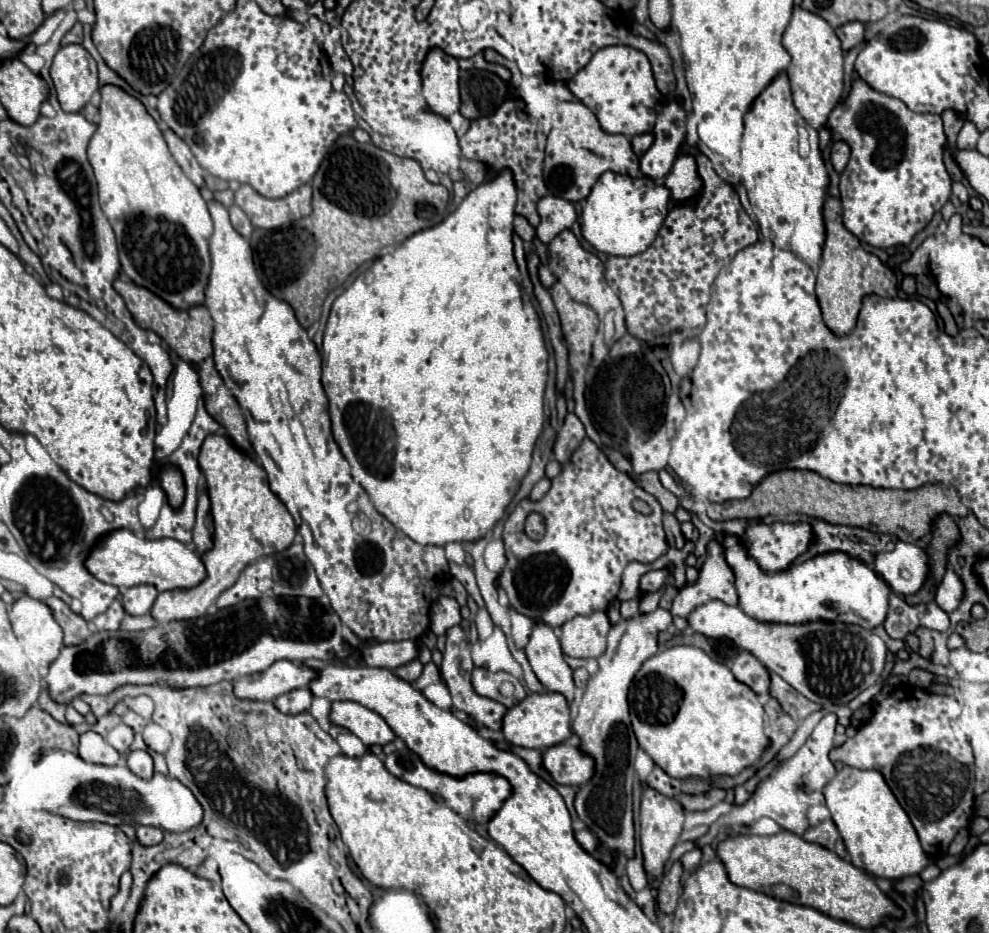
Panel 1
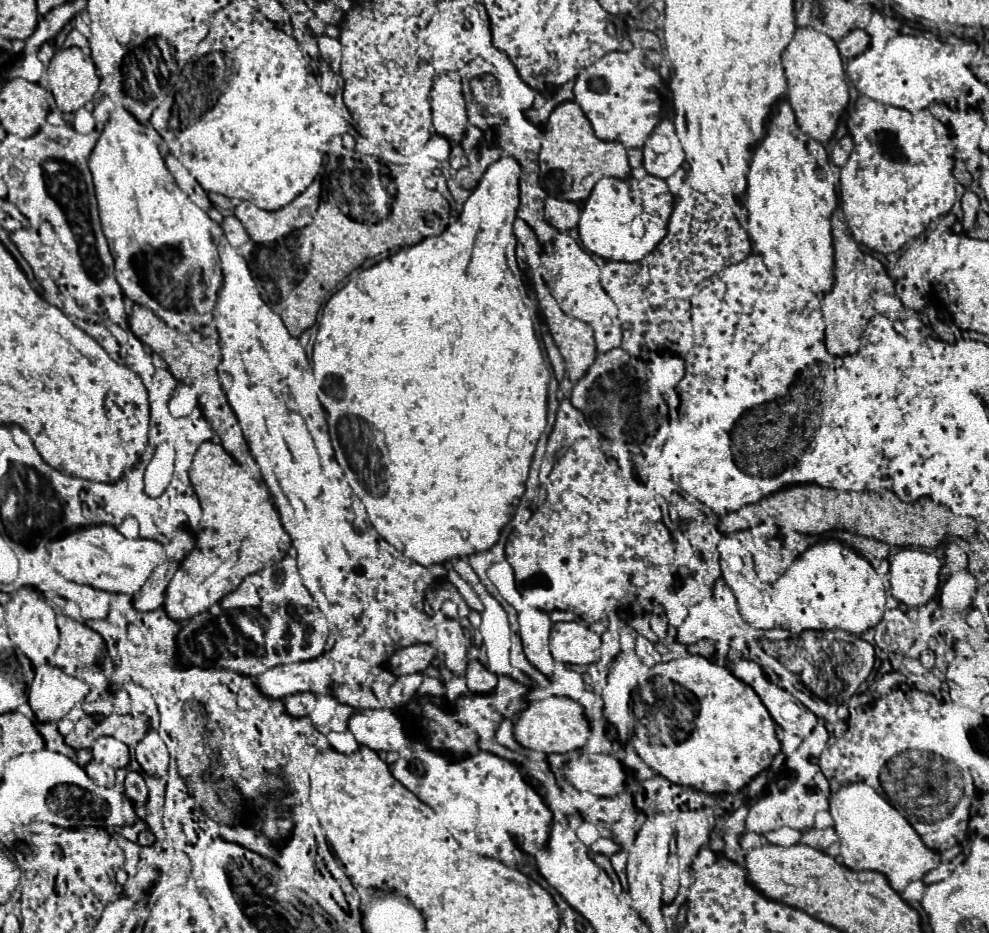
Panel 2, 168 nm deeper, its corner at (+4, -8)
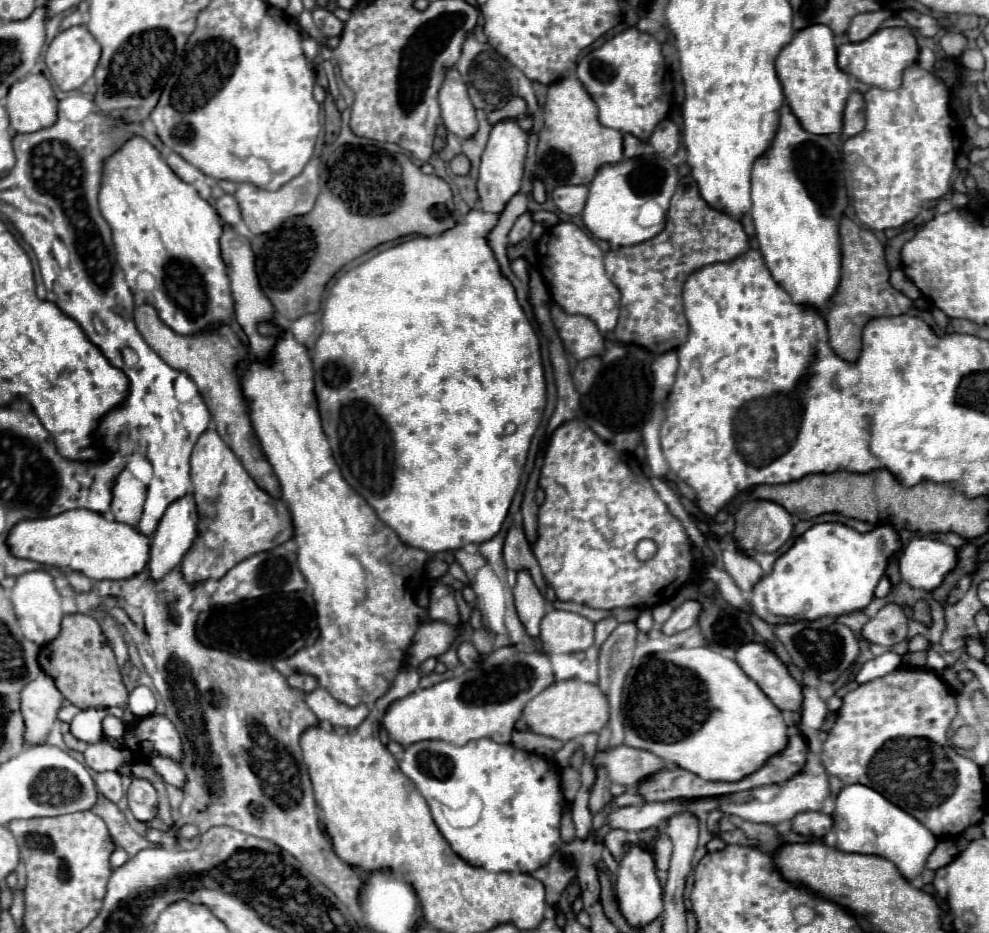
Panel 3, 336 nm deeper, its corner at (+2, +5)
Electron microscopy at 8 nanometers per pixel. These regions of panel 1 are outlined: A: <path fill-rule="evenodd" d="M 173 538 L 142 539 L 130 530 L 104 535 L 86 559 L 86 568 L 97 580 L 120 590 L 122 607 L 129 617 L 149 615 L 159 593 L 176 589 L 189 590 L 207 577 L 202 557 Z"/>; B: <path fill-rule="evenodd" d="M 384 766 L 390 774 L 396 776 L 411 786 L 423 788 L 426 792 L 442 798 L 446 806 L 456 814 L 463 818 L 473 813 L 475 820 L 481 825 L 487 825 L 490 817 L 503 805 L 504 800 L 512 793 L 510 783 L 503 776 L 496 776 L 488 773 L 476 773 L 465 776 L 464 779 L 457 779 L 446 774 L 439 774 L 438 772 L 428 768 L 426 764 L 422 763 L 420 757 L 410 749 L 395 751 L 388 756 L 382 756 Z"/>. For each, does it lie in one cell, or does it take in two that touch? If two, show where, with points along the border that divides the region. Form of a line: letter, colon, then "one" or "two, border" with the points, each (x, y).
A: two, border (120, 590), (132, 585), (148, 583), (158, 593)
B: one

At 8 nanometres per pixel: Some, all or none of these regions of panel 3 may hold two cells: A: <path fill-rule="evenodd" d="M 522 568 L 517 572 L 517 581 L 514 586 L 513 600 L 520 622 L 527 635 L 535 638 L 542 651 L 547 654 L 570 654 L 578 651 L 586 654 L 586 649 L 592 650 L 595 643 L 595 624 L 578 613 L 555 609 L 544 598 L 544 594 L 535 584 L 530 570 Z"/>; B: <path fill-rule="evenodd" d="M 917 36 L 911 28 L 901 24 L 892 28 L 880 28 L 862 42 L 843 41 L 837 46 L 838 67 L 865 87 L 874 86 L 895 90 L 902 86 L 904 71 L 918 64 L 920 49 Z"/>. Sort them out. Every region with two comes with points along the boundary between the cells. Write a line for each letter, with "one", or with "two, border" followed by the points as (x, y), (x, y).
A: two, border (550, 606), (541, 618), (537, 640)
B: one

